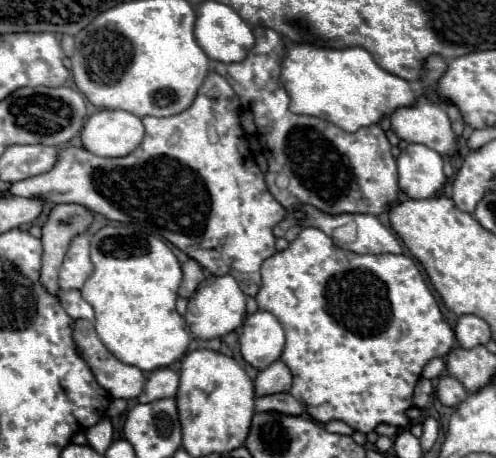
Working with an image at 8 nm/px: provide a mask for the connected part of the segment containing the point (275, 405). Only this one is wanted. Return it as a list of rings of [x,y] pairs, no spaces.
[[[274,393],[274,395],[264,395],[256,397],[256,411],[278,411],[278,413],[292,413],[292,415],[302,415],[304,407],[298,399],[294,399],[290,393]]]

